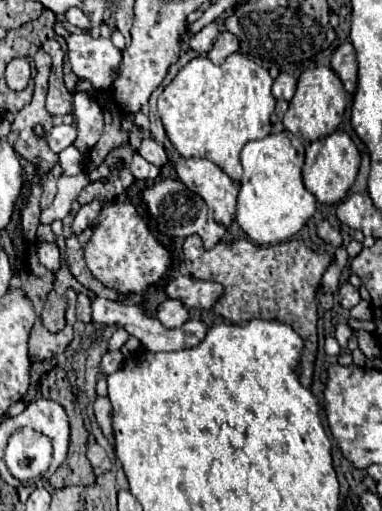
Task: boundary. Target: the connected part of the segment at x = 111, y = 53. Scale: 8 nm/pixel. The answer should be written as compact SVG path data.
M88 33L66 35L68 59L76 77L92 83L92 95L108 93L112 87L110 69L120 65L122 51L118 51L110 39L94 39Z

